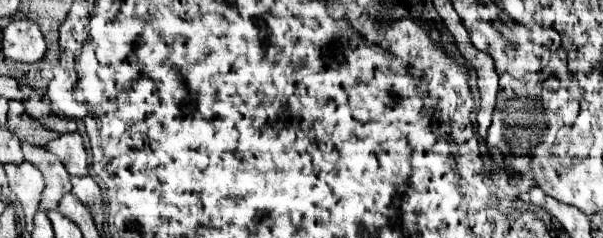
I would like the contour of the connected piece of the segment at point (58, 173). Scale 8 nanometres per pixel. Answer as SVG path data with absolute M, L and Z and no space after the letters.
M25 141L21 143L21 147L25 153L25 161L33 163L45 177L45 189L41 195L41 211L55 209L57 203L61 201L61 195L65 195L65 191L71 191L71 181L69 181L71 177L65 165L57 159L57 155L53 155L45 147L37 147Z

